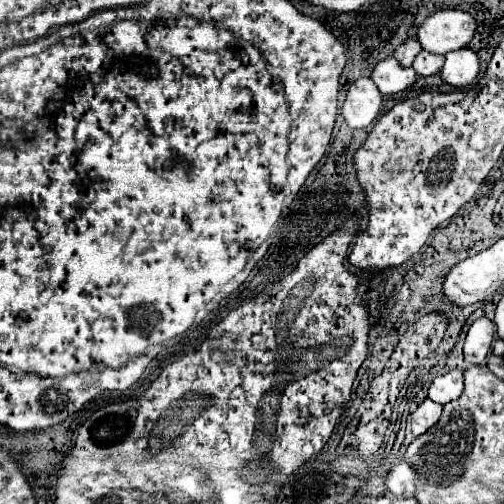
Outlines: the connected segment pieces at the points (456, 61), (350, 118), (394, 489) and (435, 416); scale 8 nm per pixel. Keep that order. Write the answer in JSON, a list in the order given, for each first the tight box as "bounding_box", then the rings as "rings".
[{"bounding_box":[440,48,480,88],"rings":[[[460,48],[446,54],[446,62],[440,70],[440,76],[452,88],[468,88],[480,76],[480,58],[470,48]]]},{"bounding_box":[342,78,382,128],"rings":[[[358,78],[342,106],[342,116],[350,128],[366,128],[370,126],[382,106],[382,92],[376,88],[372,78]]]},{"bounding_box":[386,462,416,498],"rings":[[[406,462],[396,464],[390,470],[388,480],[386,480],[388,490],[394,496],[398,496],[398,498],[410,498],[410,496],[414,496],[414,484],[416,484],[416,474],[414,474],[412,466],[406,464]]]},{"bounding_box":[412,400,442,436],"rings":[[[424,400],[416,412],[412,412],[412,434],[420,436],[424,434],[428,428],[432,428],[434,424],[438,424],[442,416],[442,404],[436,404],[432,400]]]}]

